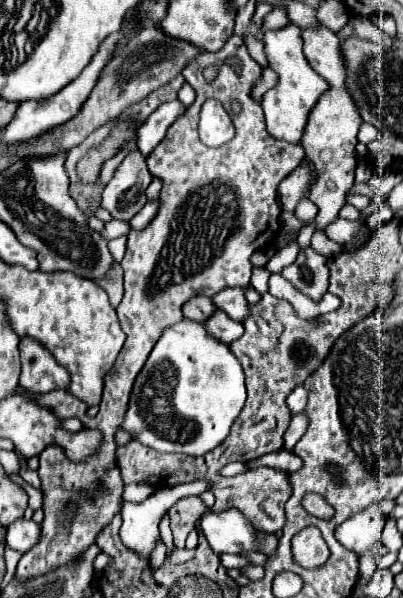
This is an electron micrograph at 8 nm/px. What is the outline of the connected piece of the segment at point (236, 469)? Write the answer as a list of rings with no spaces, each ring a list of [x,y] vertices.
[[[236,460],[236,462],[226,464],[224,470],[220,470],[220,474],[222,474],[222,476],[238,476],[238,474],[242,474],[242,472],[246,472],[246,470],[250,470],[250,466],[248,466],[246,462]]]

